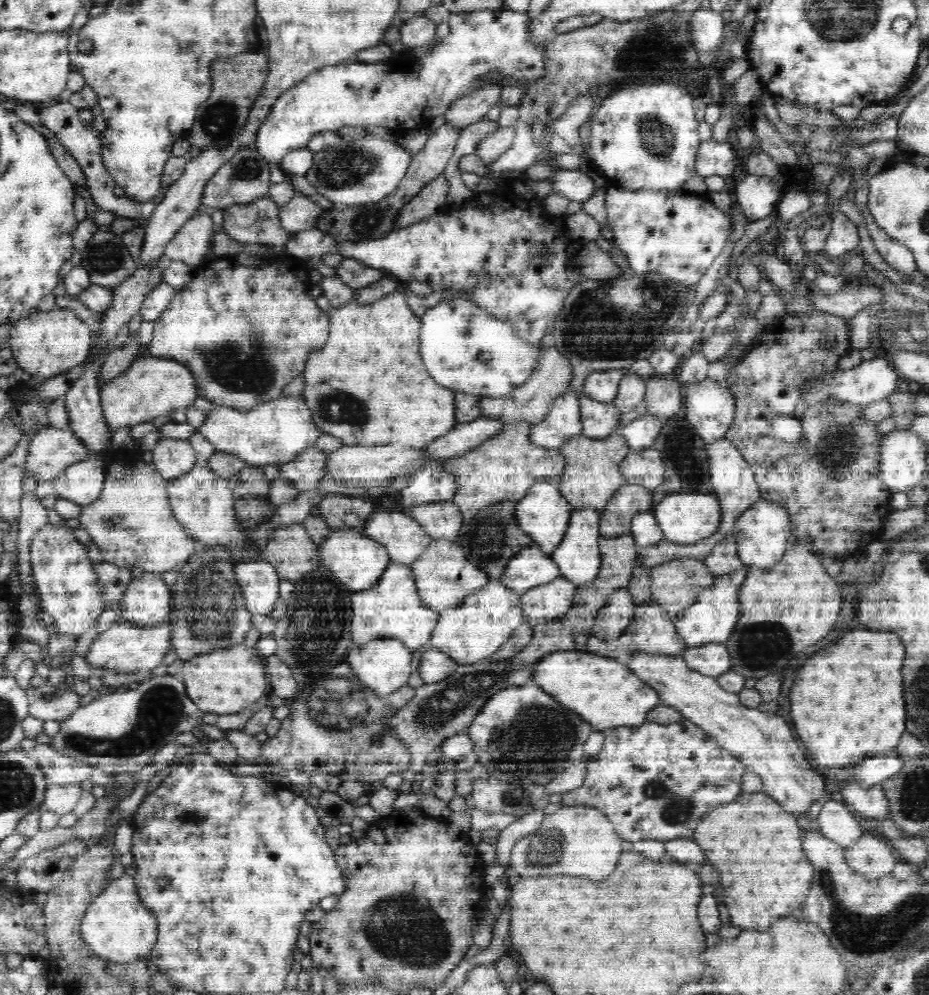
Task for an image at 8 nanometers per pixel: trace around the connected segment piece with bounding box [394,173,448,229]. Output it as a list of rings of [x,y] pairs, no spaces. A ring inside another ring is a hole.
[[[442,173],[438,178],[434,178],[420,192],[409,200],[400,210],[396,218],[396,227],[406,228],[412,224],[418,224],[422,220],[428,220],[432,214],[440,212],[445,207],[446,194],[448,192],[448,183]]]

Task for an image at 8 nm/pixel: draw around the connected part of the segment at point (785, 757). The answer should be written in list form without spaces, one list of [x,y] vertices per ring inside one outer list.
[[[636,655],[635,657],[628,656],[627,659],[627,664],[634,669],[634,673],[658,692],[660,703],[675,708],[683,719],[699,725],[712,735],[722,748],[730,751],[734,757],[738,757],[748,771],[760,775],[764,785],[763,792],[777,800],[788,814],[806,812],[810,808],[810,804],[816,802],[816,798],[820,798],[824,794],[824,786],[826,786],[824,778],[818,776],[816,770],[808,764],[806,754],[802,752],[800,742],[794,736],[794,730],[780,716],[762,714],[758,710],[752,710],[751,706],[743,705],[737,693],[723,689],[715,677],[704,676],[703,673],[688,668],[687,661],[682,655]]]

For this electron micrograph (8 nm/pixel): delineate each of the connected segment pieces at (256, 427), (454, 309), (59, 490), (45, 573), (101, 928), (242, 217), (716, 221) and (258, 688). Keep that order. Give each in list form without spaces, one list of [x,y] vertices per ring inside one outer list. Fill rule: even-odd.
[[[303,396],[299,397],[278,397],[268,403],[254,406],[246,411],[217,406],[212,412],[209,412],[204,424],[199,427],[199,432],[212,445],[216,451],[228,453],[244,460],[250,466],[262,466],[264,464],[284,464],[298,458],[301,452],[312,447],[323,435],[319,426],[316,426],[310,406]]]
[[[460,297],[441,300],[422,315],[420,344],[424,364],[428,364],[428,372],[436,376],[438,384],[478,398],[508,397],[525,384],[534,370],[537,354],[543,350],[523,342],[508,322],[493,320],[487,312]]]
[[[83,460],[68,466],[53,480],[57,499],[84,507],[98,500],[104,486],[105,464],[100,460]]]
[[[50,523],[40,528],[30,544],[30,561],[40,594],[38,598],[42,598],[43,609],[55,623],[62,641],[66,641],[69,634],[73,638],[79,637],[92,629],[106,606],[97,585],[93,569],[95,563],[88,558],[86,547],[74,537],[74,530]]]
[[[125,874],[116,882],[111,882],[100,896],[96,896],[91,902],[79,927],[82,940],[92,953],[110,963],[118,963],[123,968],[136,961],[136,958],[148,957],[157,941],[158,921],[142,905],[134,882],[136,880]]]
[[[268,195],[246,203],[244,206],[227,206],[223,209],[223,222],[220,224],[220,229],[224,230],[226,237],[232,243],[272,244],[276,250],[282,250],[291,237],[291,233],[286,232],[280,224],[279,210],[280,207],[271,201]]]
[[[610,185],[605,201],[606,223],[612,229],[614,248],[626,255],[629,267],[637,276],[658,272],[682,284],[698,285],[732,234],[730,213],[722,212],[710,200],[706,202],[706,198],[694,198],[694,194],[680,196],[676,190],[616,190],[615,185]]]
[[[239,643],[184,661],[180,676],[184,681],[188,698],[204,712],[218,715],[242,712],[246,706],[254,704],[270,690],[265,663],[260,658],[264,660],[254,649]]]

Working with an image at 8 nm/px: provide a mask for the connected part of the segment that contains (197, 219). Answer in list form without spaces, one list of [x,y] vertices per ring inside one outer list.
[[[202,212],[196,214],[173,234],[164,250],[165,258],[167,261],[180,261],[199,269],[207,259],[206,250],[215,231],[210,215]]]

